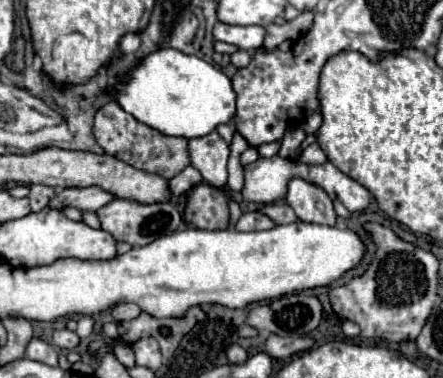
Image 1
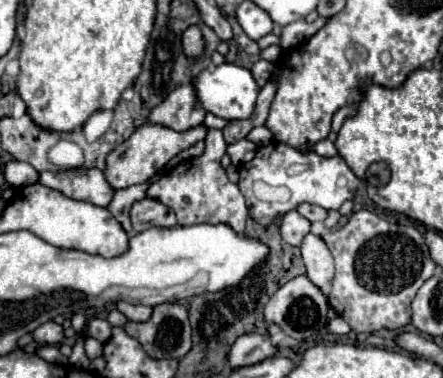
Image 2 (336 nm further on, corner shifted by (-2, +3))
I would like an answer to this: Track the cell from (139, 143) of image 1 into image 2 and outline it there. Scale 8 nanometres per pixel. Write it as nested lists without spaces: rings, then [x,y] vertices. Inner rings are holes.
[[[190,82],[172,90],[172,94],[168,94],[168,98],[150,112],[148,122],[156,122],[174,130],[188,130],[204,122],[204,114],[206,110],[196,98],[194,84]]]

